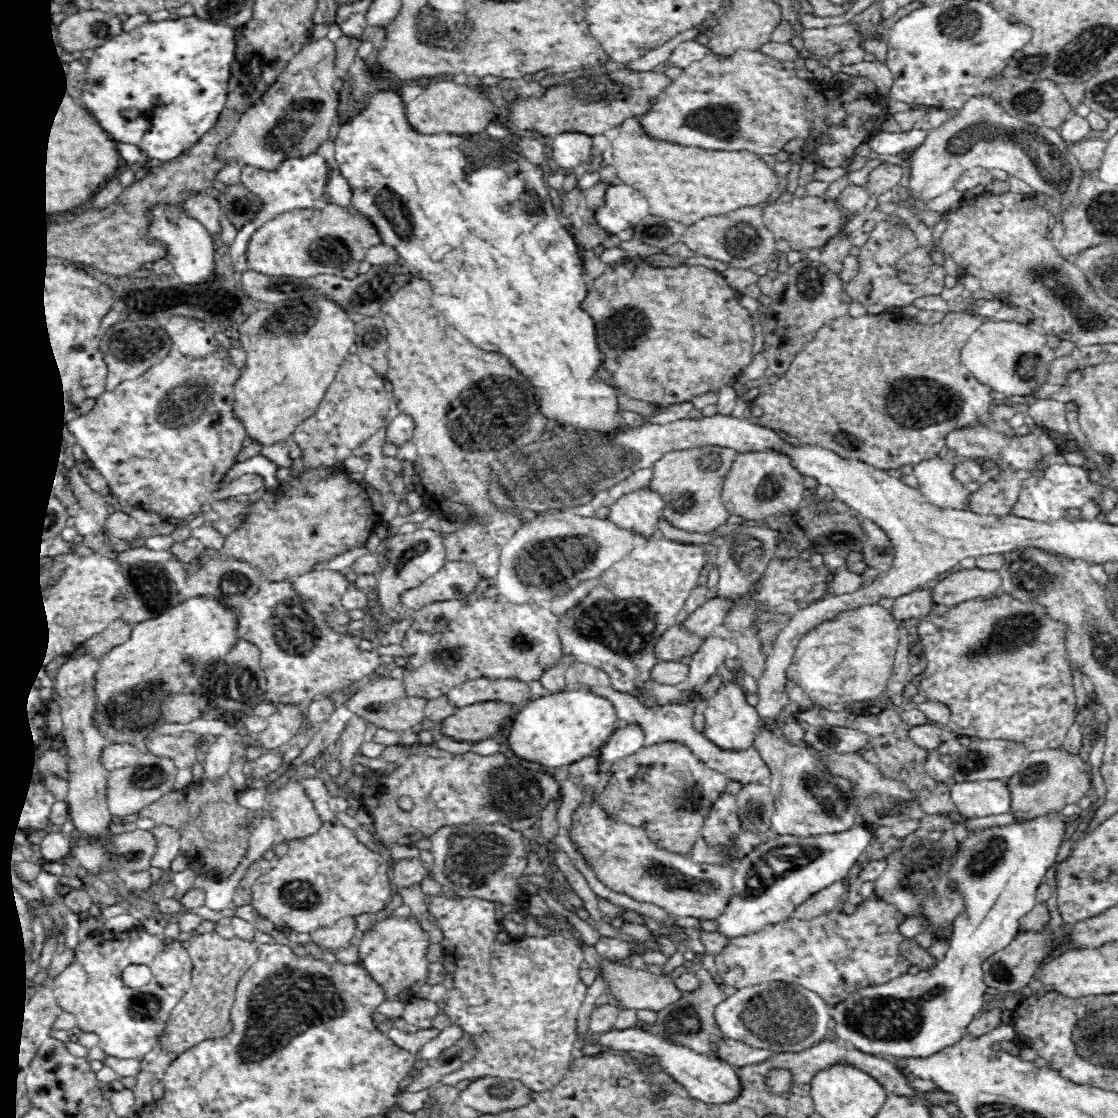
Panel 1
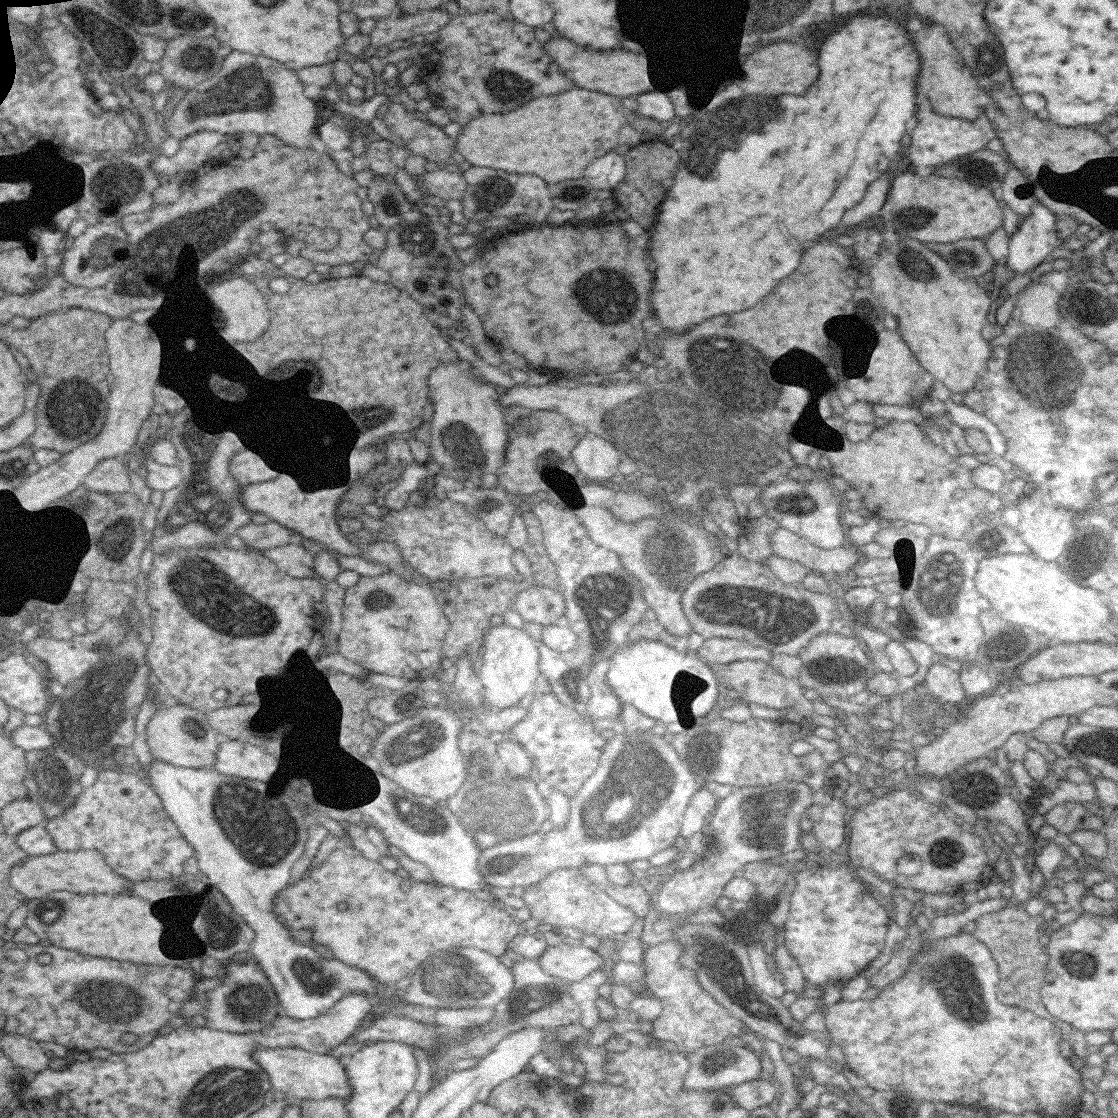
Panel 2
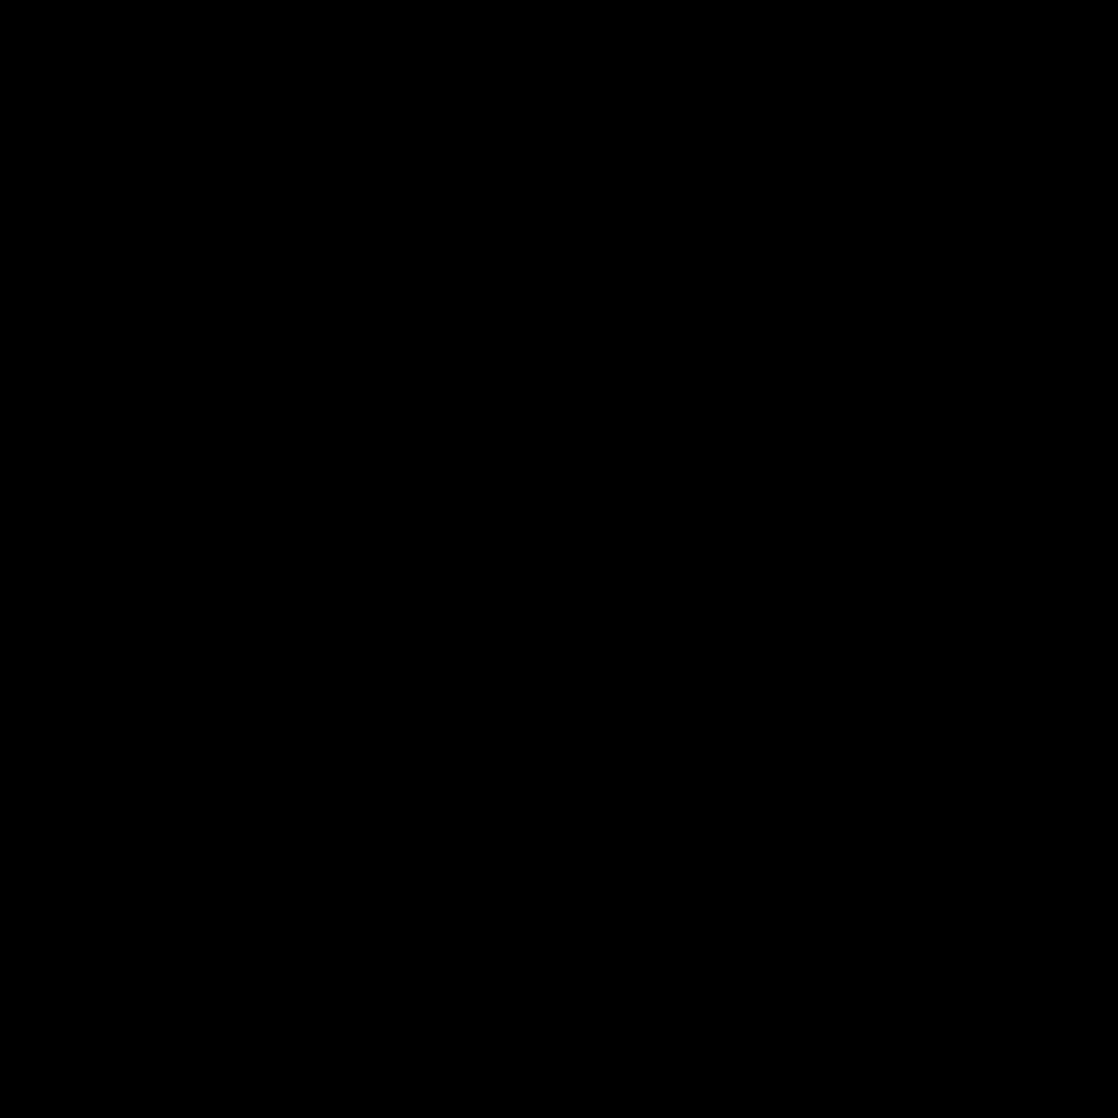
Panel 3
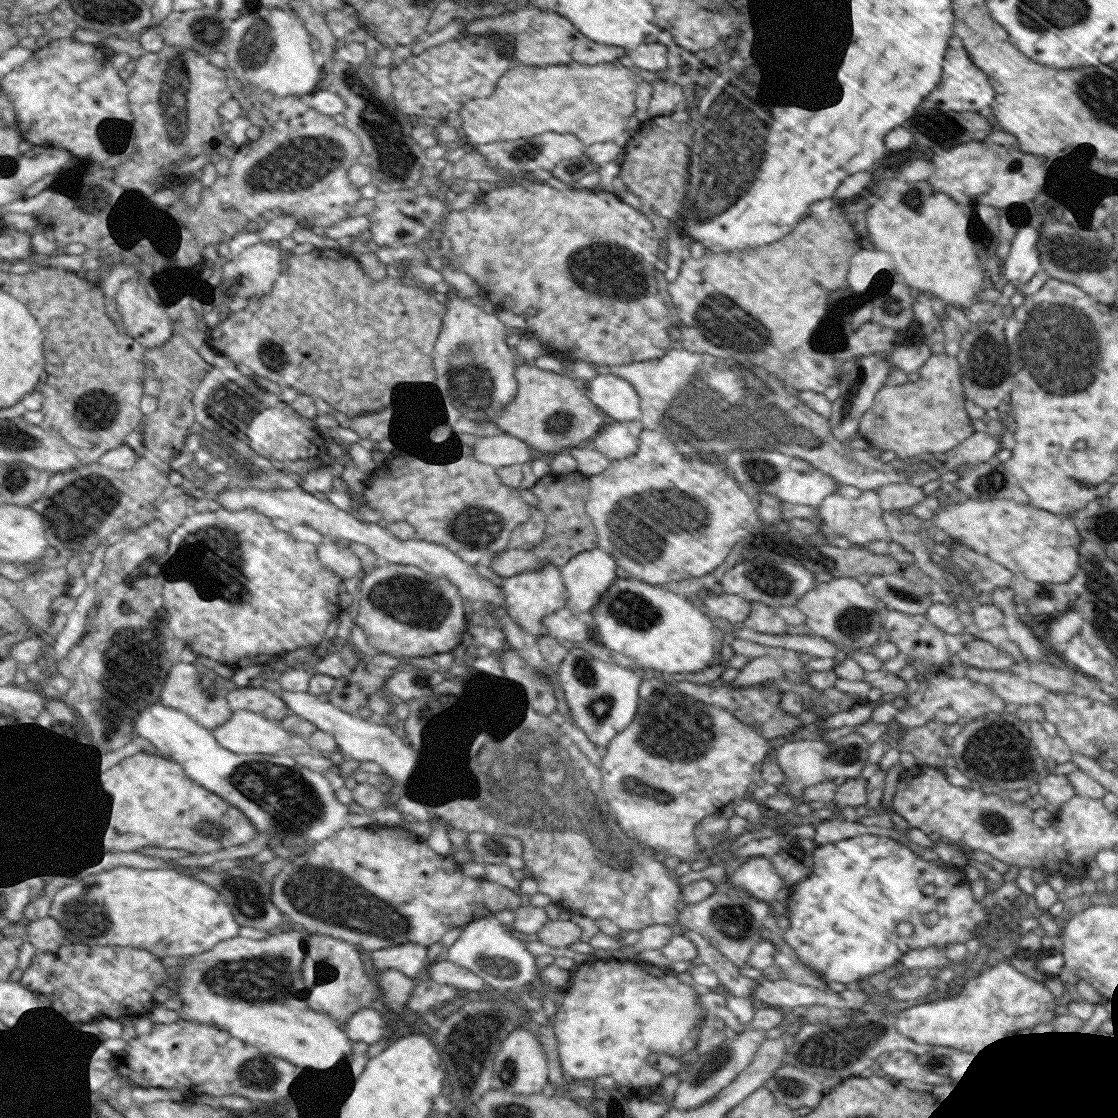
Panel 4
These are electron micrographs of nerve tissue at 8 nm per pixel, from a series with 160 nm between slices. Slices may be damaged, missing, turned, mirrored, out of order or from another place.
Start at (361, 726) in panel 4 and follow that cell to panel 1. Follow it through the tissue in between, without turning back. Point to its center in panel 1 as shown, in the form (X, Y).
(780, 873)

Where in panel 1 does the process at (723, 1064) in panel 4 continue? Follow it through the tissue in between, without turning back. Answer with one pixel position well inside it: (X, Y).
(495, 1095)

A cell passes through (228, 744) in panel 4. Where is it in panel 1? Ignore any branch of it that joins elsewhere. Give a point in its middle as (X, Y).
(973, 800)

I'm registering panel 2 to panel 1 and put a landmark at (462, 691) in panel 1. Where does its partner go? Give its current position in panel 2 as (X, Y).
(773, 656)

